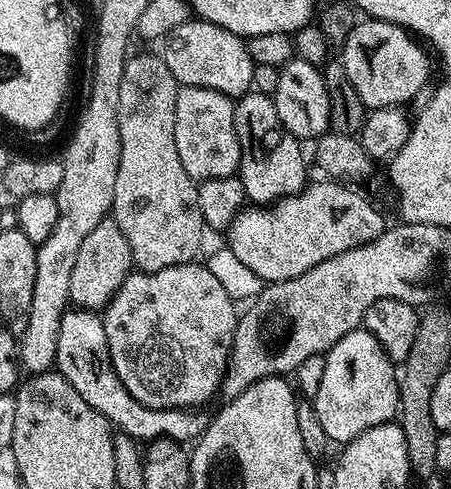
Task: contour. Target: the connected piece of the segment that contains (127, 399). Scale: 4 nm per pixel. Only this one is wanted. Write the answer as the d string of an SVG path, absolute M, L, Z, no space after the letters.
M66 309L59 323L59 347L57 348L56 372L61 374L90 407L109 420L114 430L126 433L138 443L155 440L173 440L193 443L204 433L211 420L210 414L193 409L152 409L135 399L119 379L109 354L109 340L105 322L92 309Z

